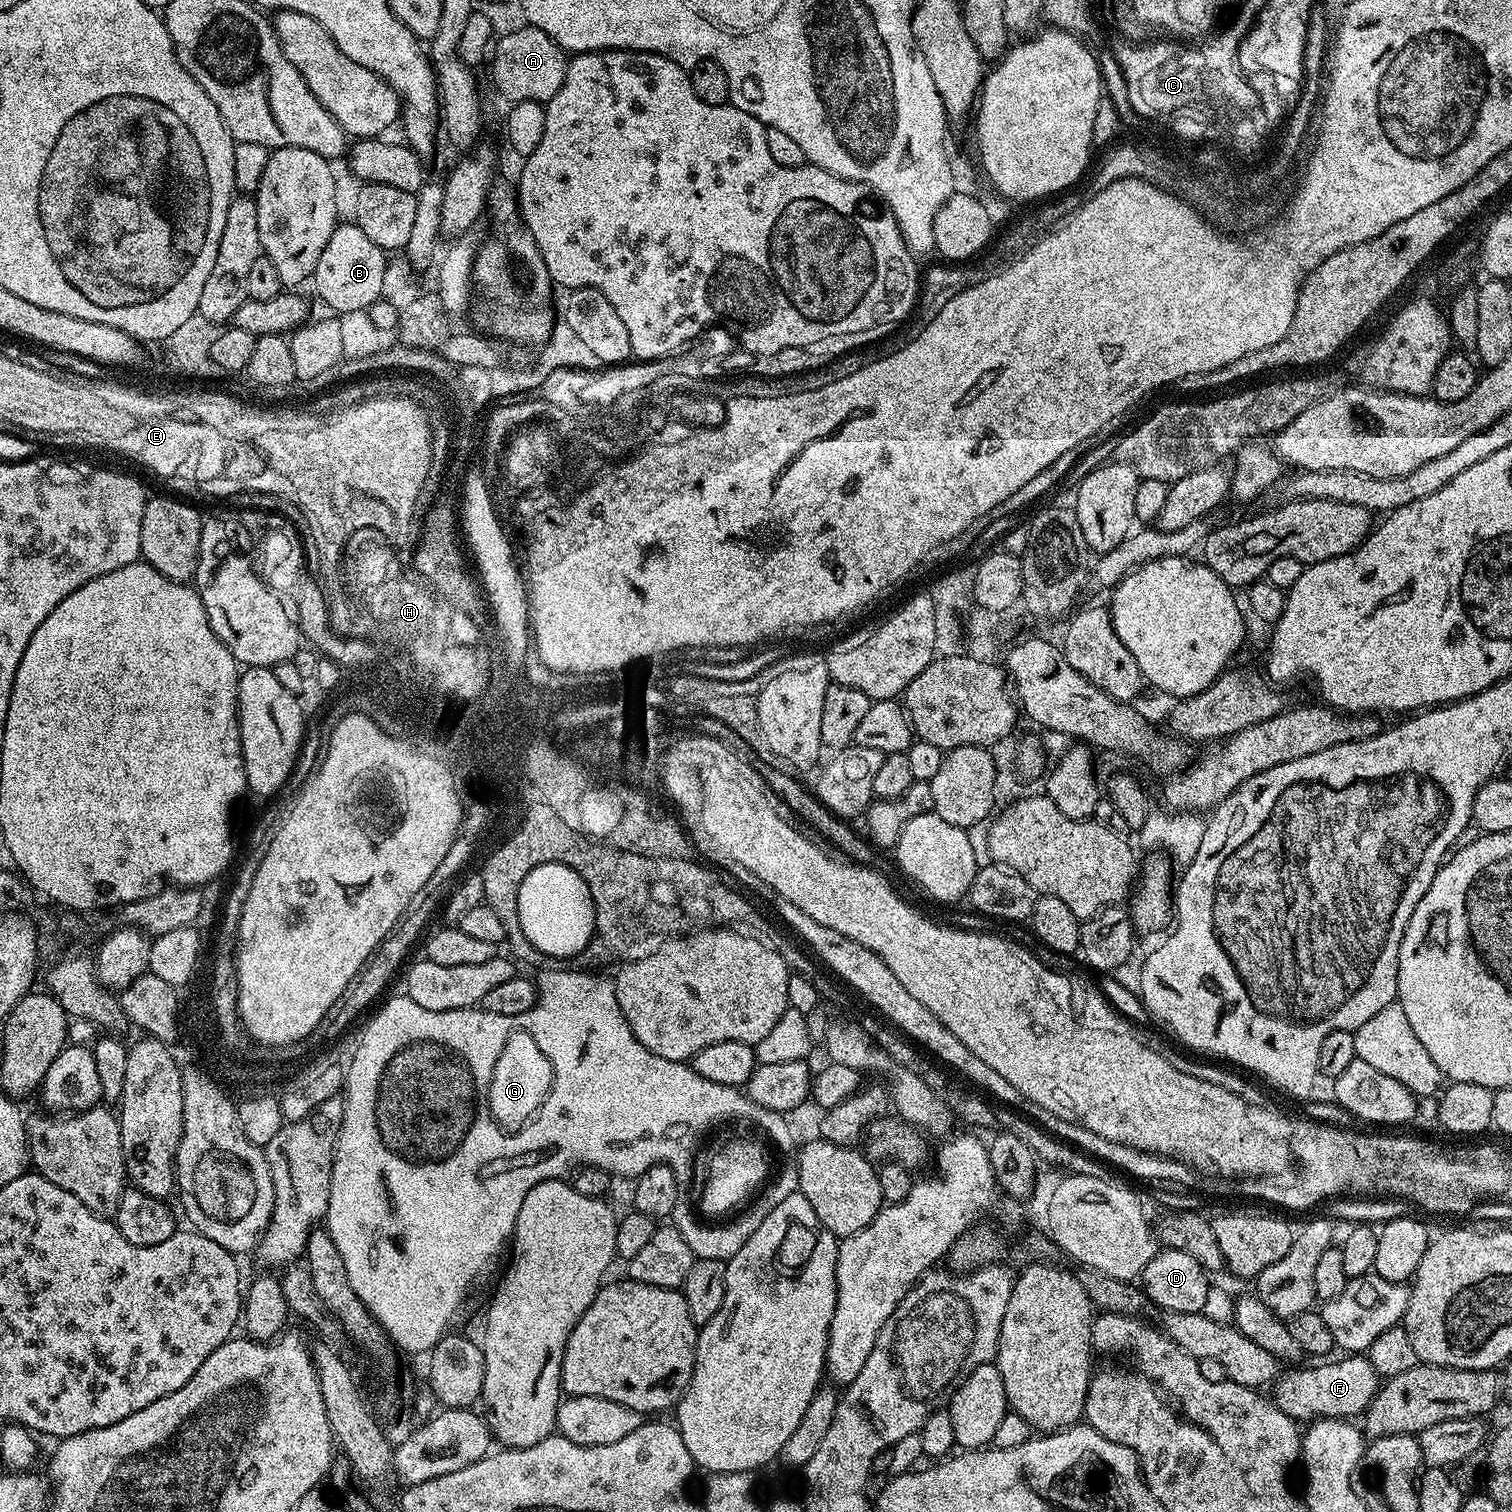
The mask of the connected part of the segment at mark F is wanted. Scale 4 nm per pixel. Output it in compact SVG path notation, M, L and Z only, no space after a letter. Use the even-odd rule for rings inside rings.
M1348 1354L1337 1364L1324 1364L1328 1362L1316 1362L1313 1368L1292 1368L1289 1372L1284 1371L1271 1385L1271 1399L1278 1406L1278 1410L1288 1415L1295 1422L1310 1422L1319 1418L1356 1418L1370 1406L1376 1391L1380 1388L1382 1377L1376 1373L1374 1366L1368 1361L1367 1355Z

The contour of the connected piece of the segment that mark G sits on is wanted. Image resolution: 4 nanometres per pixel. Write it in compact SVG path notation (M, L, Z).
M519 1028L513 1029L503 1043L488 1087L488 1105L495 1123L504 1131L519 1131L544 1104L552 1082L553 1068L533 1036Z

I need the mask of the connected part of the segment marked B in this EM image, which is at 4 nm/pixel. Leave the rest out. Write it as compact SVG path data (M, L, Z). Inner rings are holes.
M339 223L315 267L312 279L319 298L336 314L367 310L382 298L388 258L384 250L371 242L355 223Z

